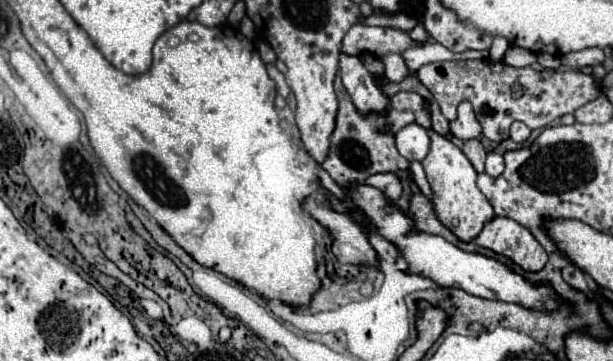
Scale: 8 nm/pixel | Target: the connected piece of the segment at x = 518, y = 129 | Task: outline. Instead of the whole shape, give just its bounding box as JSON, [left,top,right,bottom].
[510,121,530,143]

